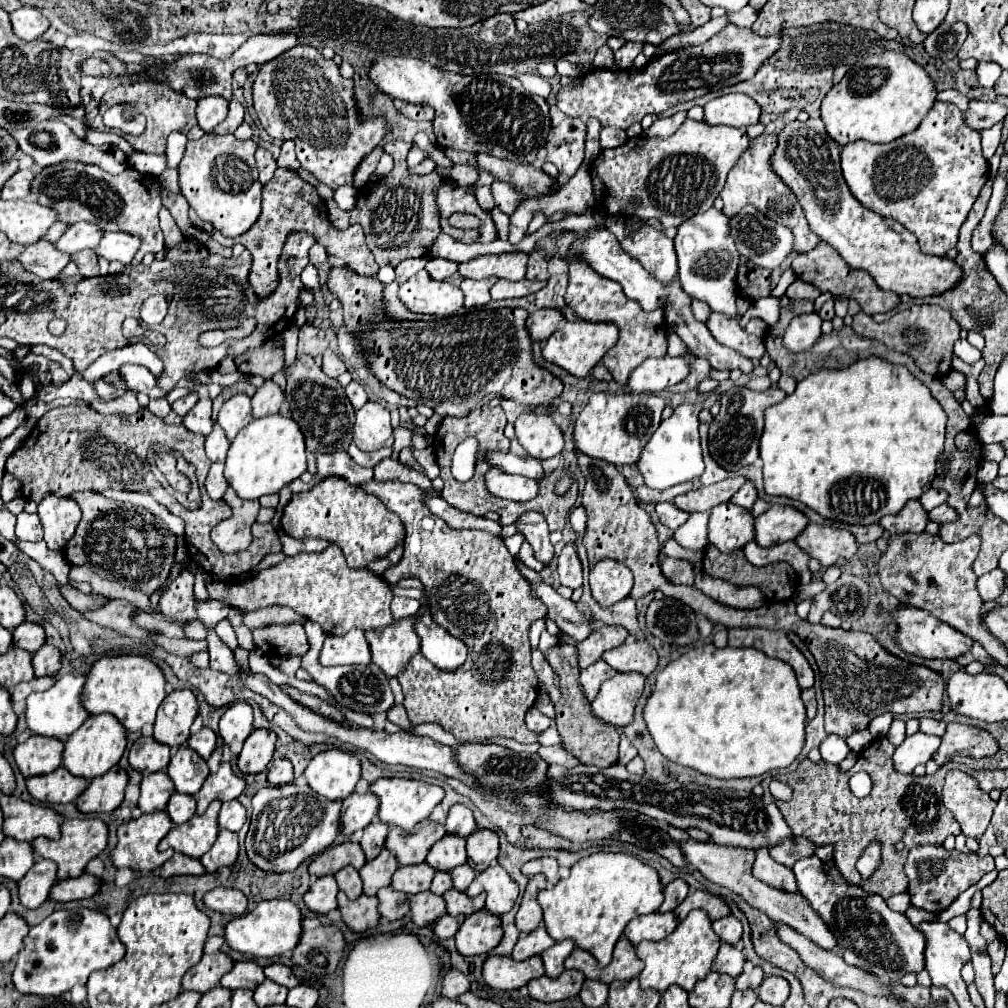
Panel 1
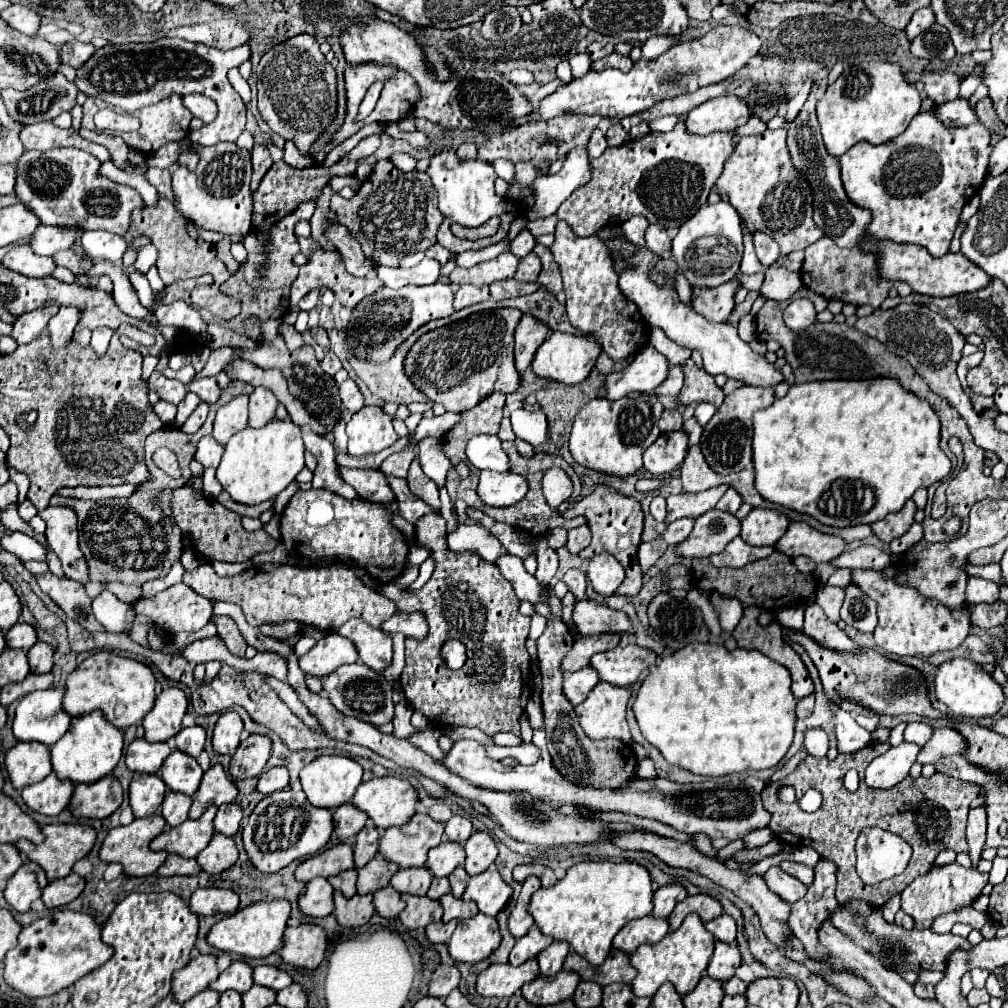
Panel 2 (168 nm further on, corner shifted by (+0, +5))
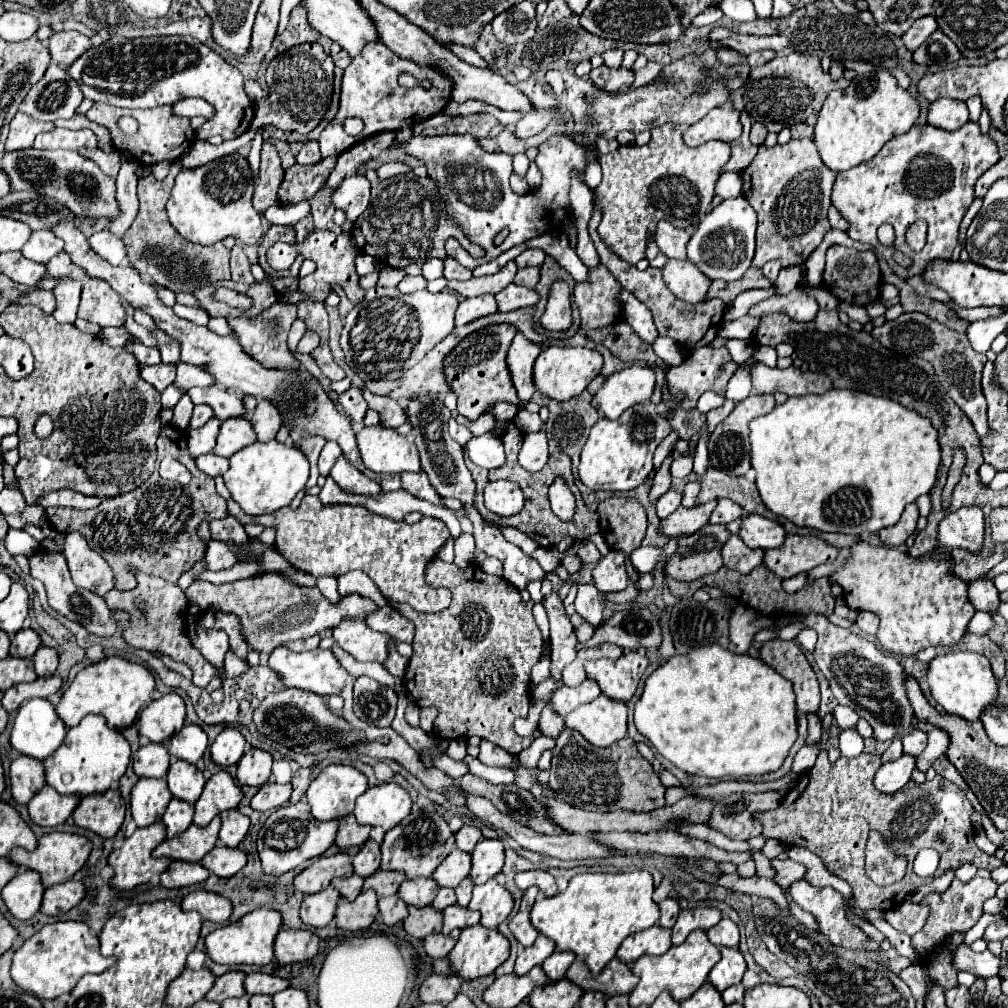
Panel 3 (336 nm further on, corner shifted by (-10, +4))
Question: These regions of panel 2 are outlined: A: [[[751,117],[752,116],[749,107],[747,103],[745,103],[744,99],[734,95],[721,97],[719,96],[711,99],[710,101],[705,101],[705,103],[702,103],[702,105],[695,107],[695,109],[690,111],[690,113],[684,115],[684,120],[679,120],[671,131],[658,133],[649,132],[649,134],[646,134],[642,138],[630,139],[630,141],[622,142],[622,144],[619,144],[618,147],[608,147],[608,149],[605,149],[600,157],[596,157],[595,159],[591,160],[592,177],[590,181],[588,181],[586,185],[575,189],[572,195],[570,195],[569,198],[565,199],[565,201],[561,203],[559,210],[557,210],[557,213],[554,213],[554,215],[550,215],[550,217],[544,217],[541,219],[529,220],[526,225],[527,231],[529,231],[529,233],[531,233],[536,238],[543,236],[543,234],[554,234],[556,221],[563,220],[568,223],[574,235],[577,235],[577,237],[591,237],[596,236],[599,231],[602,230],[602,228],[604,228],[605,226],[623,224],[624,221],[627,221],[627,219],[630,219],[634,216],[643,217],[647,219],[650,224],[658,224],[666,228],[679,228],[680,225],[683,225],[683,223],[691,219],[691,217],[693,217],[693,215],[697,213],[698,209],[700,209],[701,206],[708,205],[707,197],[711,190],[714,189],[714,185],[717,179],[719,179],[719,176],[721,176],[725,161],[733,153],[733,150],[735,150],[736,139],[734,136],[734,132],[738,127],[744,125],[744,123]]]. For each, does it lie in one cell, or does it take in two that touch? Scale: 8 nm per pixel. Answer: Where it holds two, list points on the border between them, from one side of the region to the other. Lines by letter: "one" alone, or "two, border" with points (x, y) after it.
A: two, border (684, 120), (683, 124), (691, 134), (703, 135), (714, 131), (725, 131), (733, 134)

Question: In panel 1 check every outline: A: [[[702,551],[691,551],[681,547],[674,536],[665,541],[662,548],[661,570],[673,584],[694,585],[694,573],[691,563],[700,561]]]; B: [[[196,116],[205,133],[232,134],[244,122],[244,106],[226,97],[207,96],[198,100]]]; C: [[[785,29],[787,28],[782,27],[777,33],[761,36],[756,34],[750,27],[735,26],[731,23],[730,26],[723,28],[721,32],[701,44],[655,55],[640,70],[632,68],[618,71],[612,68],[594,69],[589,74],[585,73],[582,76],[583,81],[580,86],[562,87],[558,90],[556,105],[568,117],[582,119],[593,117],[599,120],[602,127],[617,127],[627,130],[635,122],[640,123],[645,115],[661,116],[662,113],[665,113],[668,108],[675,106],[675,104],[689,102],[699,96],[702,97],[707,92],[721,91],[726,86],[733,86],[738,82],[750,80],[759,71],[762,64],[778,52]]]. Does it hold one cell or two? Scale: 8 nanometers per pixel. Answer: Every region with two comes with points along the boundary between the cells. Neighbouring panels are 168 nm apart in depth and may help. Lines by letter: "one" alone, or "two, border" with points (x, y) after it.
A: two, border (662, 555), (683, 558), (690, 563)
B: two, border (229, 101), (228, 113), (214, 128), (214, 132)
C: one

